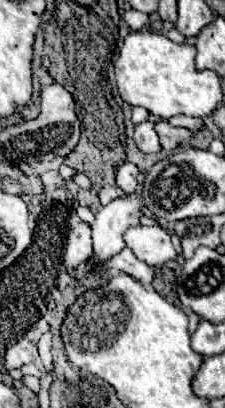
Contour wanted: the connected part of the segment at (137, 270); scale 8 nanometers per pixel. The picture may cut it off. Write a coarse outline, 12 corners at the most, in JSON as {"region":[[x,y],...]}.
{"region":[[128,248],[100,262],[150,284],[154,268],[140,262]]}

